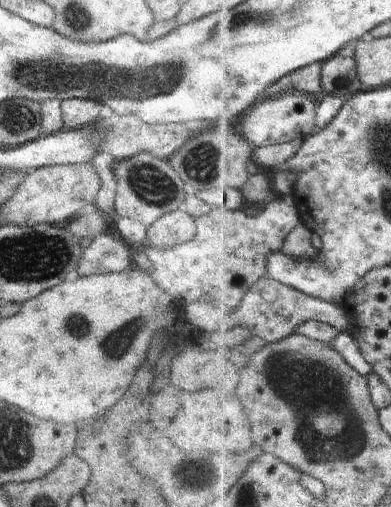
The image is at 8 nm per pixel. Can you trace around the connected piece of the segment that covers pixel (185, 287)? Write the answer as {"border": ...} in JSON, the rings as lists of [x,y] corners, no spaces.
{"border":[[[274,194],[266,202],[262,212],[249,212],[247,209],[232,210],[213,208],[208,215],[196,218],[196,236],[190,243],[178,245],[170,251],[162,251],[146,244],[139,249],[152,262],[150,279],[154,285],[162,287],[168,295],[182,303],[192,303],[192,307],[207,307],[215,313],[220,309],[240,309],[248,291],[252,290],[254,283],[268,276],[268,257],[276,251],[285,250],[285,243],[292,231],[302,223],[304,218],[300,215],[295,197]]]}

